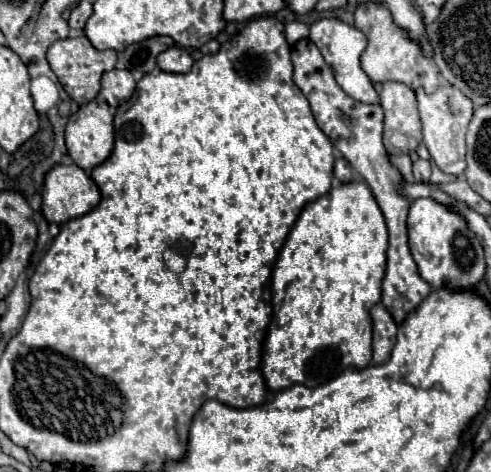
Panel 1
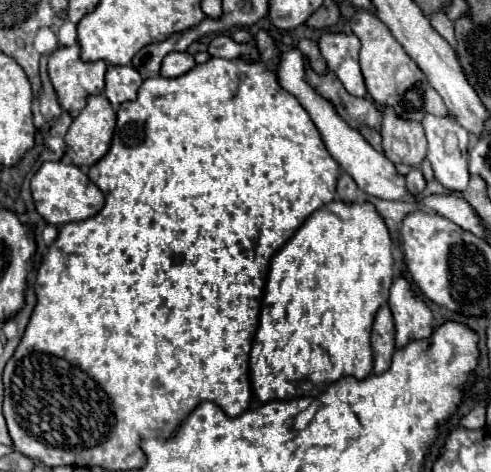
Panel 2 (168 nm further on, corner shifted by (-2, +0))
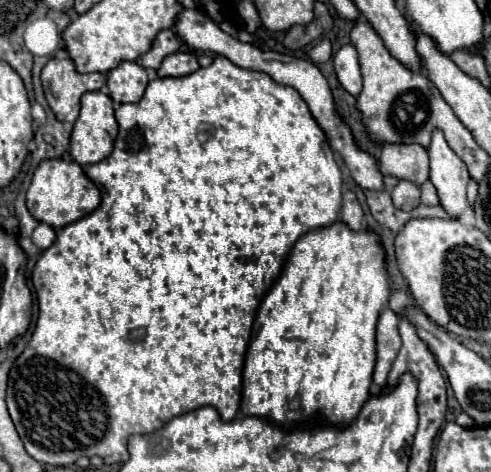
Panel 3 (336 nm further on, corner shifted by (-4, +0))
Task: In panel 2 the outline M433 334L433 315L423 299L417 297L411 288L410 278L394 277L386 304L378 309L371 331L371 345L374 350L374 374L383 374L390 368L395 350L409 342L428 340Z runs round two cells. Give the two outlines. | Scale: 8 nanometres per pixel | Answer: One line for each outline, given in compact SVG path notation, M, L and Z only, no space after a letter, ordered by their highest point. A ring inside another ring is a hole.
M394 277L387 301L395 324L395 345L400 349L409 342L428 340L433 334L433 315L423 299L411 288L410 278Z
M388 303L378 309L371 331L371 345L374 350L374 374L383 374L390 368L395 345L395 324Z

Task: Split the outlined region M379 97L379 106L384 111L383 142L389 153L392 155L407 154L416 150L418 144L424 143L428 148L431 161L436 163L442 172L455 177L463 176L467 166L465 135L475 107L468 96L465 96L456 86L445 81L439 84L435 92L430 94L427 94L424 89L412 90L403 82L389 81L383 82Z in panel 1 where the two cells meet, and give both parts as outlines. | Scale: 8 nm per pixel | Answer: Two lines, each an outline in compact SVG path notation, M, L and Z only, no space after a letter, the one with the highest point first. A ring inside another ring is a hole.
M383 82L379 106L384 111L386 149L392 155L416 150L423 139L415 90L403 82Z
M445 81L439 84L433 93L427 94L424 89L416 89L415 94L423 132L421 143L428 148L431 161L436 163L442 172L455 177L463 176L467 166L465 135L475 105L460 89Z

